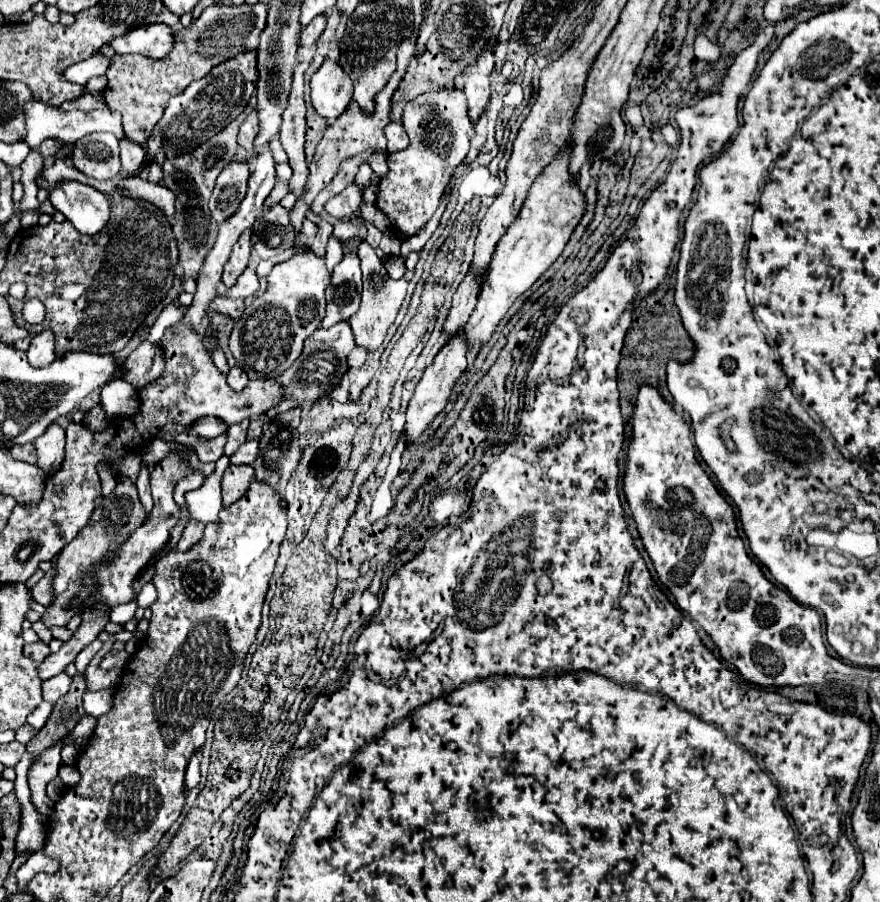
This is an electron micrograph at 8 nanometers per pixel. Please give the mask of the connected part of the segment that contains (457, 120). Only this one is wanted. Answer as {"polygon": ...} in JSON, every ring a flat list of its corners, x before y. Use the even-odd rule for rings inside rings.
{"polygon":[[443,88,409,100,403,108,403,128,409,134,409,146,401,152,387,154,389,172,377,186,377,208,395,222,395,228,403,238,411,238,437,210,451,174,469,152,469,140,475,136,475,124,469,120,463,90]]}

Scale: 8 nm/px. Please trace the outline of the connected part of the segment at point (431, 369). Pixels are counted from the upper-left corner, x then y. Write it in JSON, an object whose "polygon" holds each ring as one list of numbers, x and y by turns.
{"polygon":[[461,332,461,336,453,336,453,340,449,340,449,344,443,344,441,350,437,352,437,356,433,358,433,362,425,368,421,380,415,386,409,408,407,408,407,424,405,424,407,442,415,442,421,436,421,432,431,424,431,420,445,408,445,402,451,394,455,378,459,378,467,368,467,352,469,352,469,348,465,348,465,332]]}

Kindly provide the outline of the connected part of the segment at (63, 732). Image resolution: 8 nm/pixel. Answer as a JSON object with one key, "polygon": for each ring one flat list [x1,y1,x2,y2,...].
{"polygon":[[75,674,69,692,53,704,53,712,51,712,47,724,29,740,29,744,27,744,29,754,33,754,37,758,43,750,59,744,69,734,69,730,73,730,77,726,77,722,85,714,83,704,81,704,81,696,85,690,87,690,85,676]]}

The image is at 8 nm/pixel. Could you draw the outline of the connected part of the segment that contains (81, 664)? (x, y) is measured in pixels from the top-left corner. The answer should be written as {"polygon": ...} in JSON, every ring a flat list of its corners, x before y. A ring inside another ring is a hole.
{"polygon":[[93,640,93,642,75,658,75,668,77,668,79,672,83,672,83,670,87,668,87,662,99,652,99,648,101,648,101,640]]}

